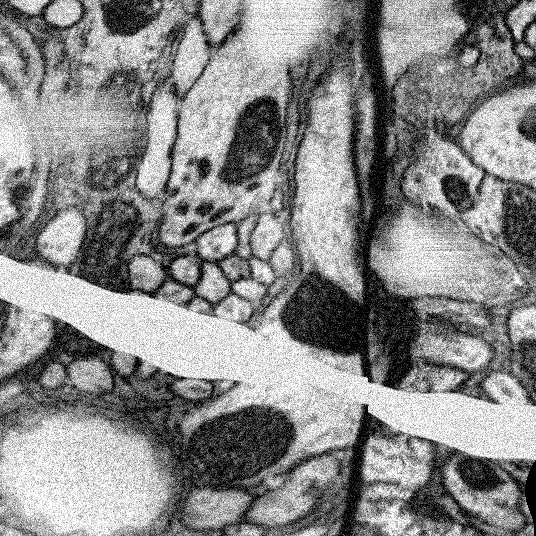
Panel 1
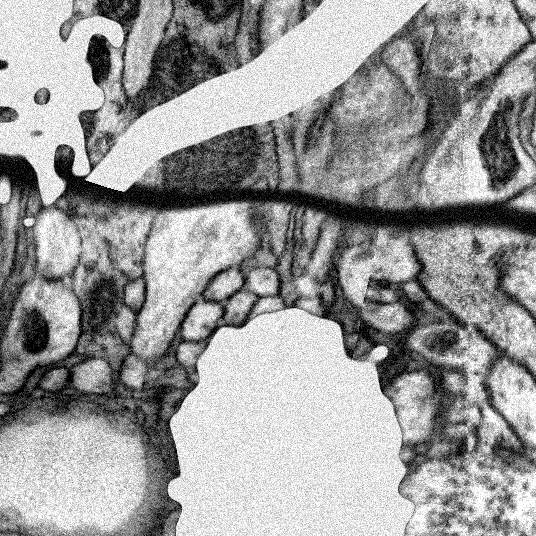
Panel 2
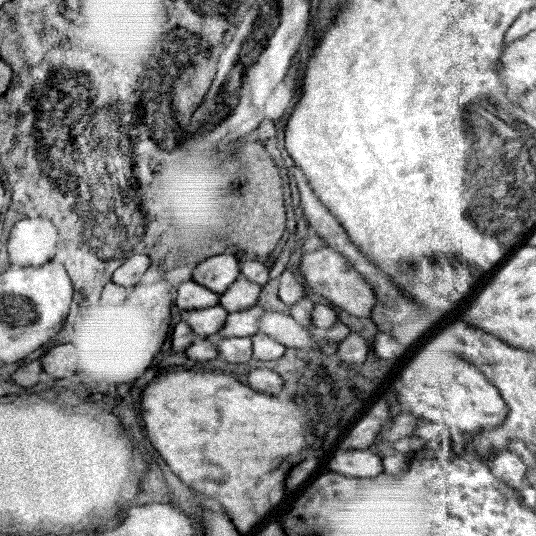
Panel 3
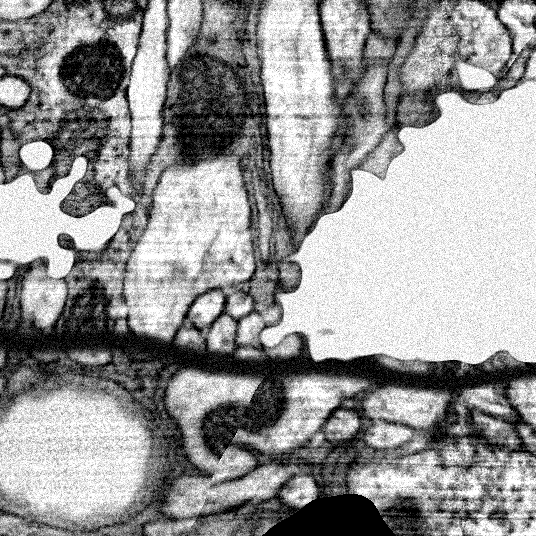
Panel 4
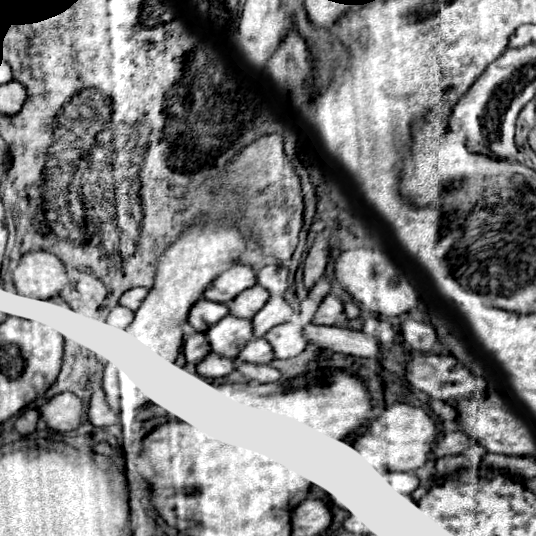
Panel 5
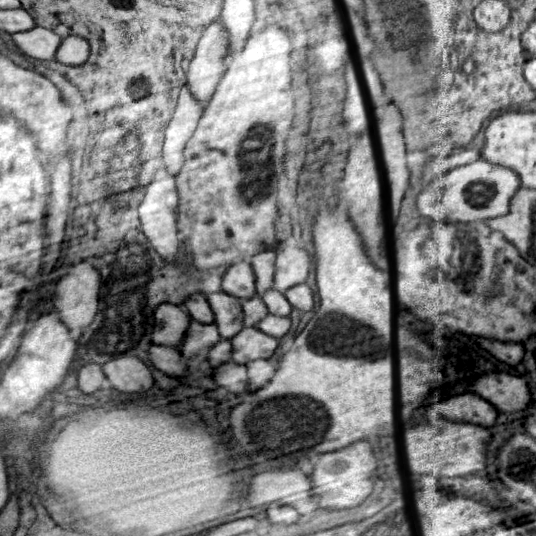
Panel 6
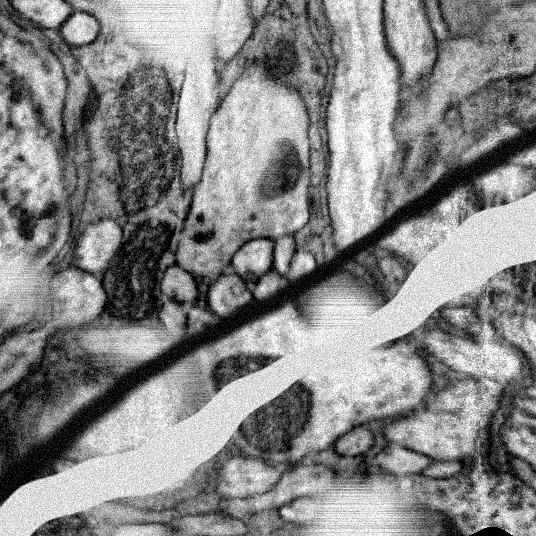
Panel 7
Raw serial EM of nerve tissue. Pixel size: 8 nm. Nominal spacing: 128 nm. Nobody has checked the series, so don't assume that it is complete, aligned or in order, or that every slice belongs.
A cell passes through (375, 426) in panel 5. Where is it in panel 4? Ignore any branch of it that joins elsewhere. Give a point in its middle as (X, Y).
(420, 396)

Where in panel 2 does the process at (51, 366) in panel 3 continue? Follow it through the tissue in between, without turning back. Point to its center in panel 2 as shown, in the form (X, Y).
(92, 377)

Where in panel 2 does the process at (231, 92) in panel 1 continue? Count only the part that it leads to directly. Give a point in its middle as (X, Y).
(210, 227)

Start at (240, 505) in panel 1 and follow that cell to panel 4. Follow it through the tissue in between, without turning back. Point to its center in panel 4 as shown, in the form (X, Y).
(188, 496)

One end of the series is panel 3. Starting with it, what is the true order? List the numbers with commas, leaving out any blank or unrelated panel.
3, 5, 2, 4, 7, 1, 6

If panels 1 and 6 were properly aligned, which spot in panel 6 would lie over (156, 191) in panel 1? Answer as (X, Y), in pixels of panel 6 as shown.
(161, 221)

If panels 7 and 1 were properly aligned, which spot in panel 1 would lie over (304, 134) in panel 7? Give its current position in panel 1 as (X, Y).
(274, 112)

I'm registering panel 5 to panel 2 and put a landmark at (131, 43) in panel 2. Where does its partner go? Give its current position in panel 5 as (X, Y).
(175, 35)

